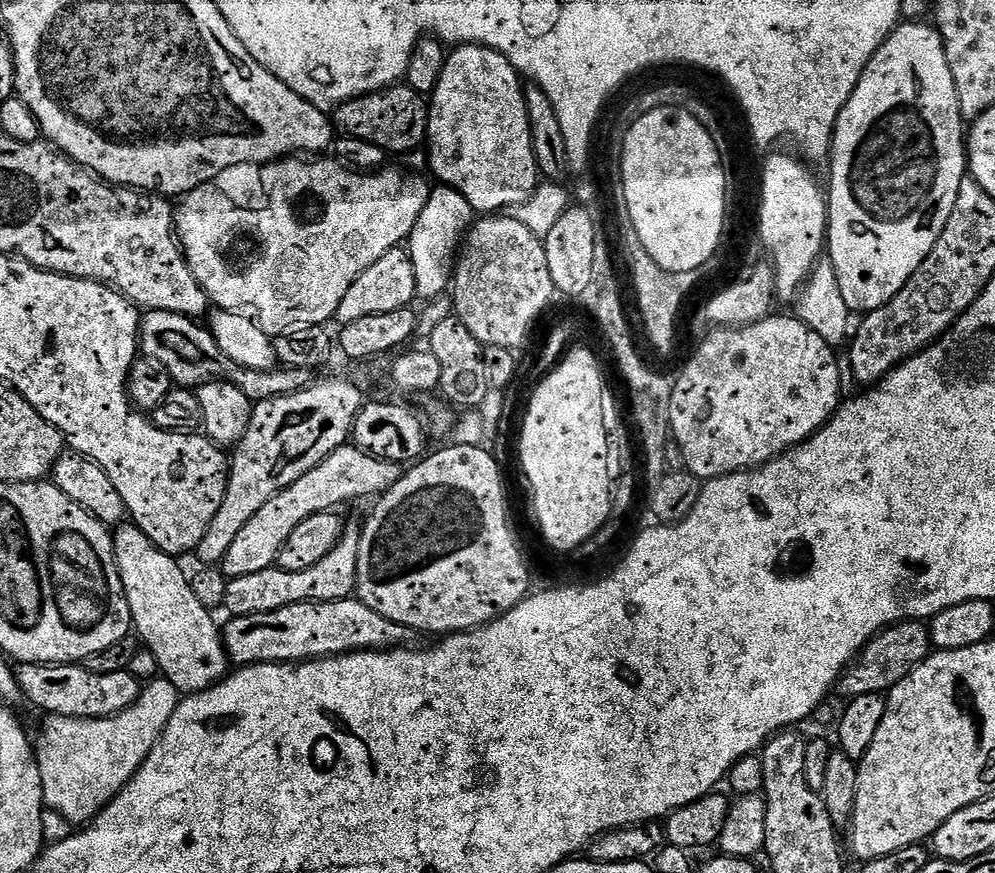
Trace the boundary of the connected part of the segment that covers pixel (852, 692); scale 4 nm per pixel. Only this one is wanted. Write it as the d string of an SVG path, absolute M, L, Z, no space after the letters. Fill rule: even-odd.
M904 620L893 624L872 637L856 659L840 674L838 689L844 698L868 696L871 692L887 693L902 678L910 675L923 660L927 660L932 648L930 628L919 620Z

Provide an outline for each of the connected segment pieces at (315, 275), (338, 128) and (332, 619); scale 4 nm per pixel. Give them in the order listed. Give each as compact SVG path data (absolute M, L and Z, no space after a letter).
M285 158L274 160L271 164L232 166L222 170L222 174L218 174L210 182L187 193L179 201L180 208L178 204L174 212L174 231L180 250L188 263L188 269L202 286L209 301L217 309L255 320L257 326L271 338L307 325L327 325L327 320L331 321L335 317L342 298L346 298L346 290L354 286L357 278L370 266L374 266L374 262L378 262L382 254L386 254L392 248L401 247L407 241L409 234L414 230L414 222L418 222L418 214L422 214L422 206L426 206L428 201L430 184L420 176L407 176L406 173L395 172L392 168L386 169L385 172L376 172L373 176L359 176L358 173L343 168L336 160L324 159L328 158Z
M407 86L384 88L381 92L371 92L369 96L359 96L356 100L347 100L334 109L334 128L337 133L345 132L356 140L365 140L384 152L412 152L425 143L428 135L428 110L423 95Z
M358 598L347 600L318 600L307 604L291 604L273 612L250 614L249 616L232 616L228 625L223 625L222 639L224 651L229 661L236 666L250 664L291 664L305 660L323 660L330 656L344 656L348 652L367 652L369 650L387 650L398 648L413 639L412 629L382 618L370 606Z

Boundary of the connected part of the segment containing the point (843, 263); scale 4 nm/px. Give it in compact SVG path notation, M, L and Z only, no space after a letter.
M904 22L884 39L882 46L870 58L854 94L846 102L842 114L836 123L836 132L832 135L832 181L826 184L828 202L828 235L826 237L826 256L831 260L832 268L838 278L838 290L842 290L842 298L846 298L849 313L867 314L878 310L886 302L890 302L906 286L906 282L922 266L922 262L934 250L950 214L954 210L954 202L958 202L958 186L966 179L968 172L968 153L966 151L966 120L960 110L958 90L954 86L954 74L950 74L950 66L946 62L944 43L940 33L931 23Z

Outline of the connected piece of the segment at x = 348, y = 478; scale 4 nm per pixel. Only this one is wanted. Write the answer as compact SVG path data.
M345 446L334 450L334 454L330 454L321 464L314 466L314 470L302 474L302 478L298 478L298 482L294 482L289 488L282 490L274 498L270 498L270 502L266 502L266 506L262 506L262 510L258 510L258 514L254 514L254 518L250 518L250 522L246 522L246 526L242 526L238 538L234 538L230 550L226 550L224 555L222 571L225 577L242 578L243 576L258 576L267 573L271 569L268 567L273 567L276 564L276 559L286 538L290 538L290 534L294 534L294 526L298 526L298 522L306 522L306 518L319 512L331 512L339 509L339 504L344 504L347 500L360 500L363 496L376 496L379 492L380 495L387 493L388 489L400 481L401 475L401 465L391 464L385 460L375 460L361 448Z

